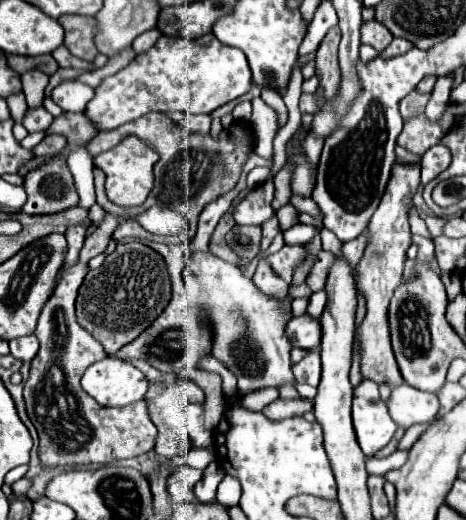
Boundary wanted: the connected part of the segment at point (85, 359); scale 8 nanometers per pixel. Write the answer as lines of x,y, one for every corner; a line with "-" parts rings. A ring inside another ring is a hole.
104,213
102,223
84,241
78,265
74,265
64,275
64,279
56,287
54,295
46,301
46,305
40,313
36,331
34,331
34,335
40,341
40,349
38,349
38,355
30,361
30,377
24,383
24,399
26,399
28,417
32,419
34,427
38,429
40,463
44,467
63,467
65,471
62,473
74,471
74,469
96,471
106,465
108,467
114,465
114,461
118,461
118,459
128,459
128,457
148,453
154,449
154,445
158,441
160,427
182,429
184,433
188,433
187,425
181,425
187,423
187,417
179,418
183,422
176,422
173,418
165,420
164,413
166,412
160,412
151,401
146,403
146,399
142,399
134,405
128,405
128,407
102,407
80,385
84,371
92,363
104,359
106,351
76,321
74,301
78,295
78,287
82,285
82,279
88,273
88,267
86,267
88,259
100,255
108,247
110,237
120,223
122,223
122,219
118,215

